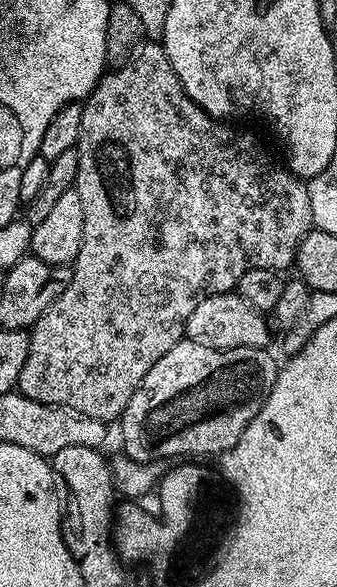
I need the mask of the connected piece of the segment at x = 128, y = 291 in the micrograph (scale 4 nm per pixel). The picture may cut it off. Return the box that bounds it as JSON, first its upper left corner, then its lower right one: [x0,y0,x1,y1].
[16,40,314,423]

